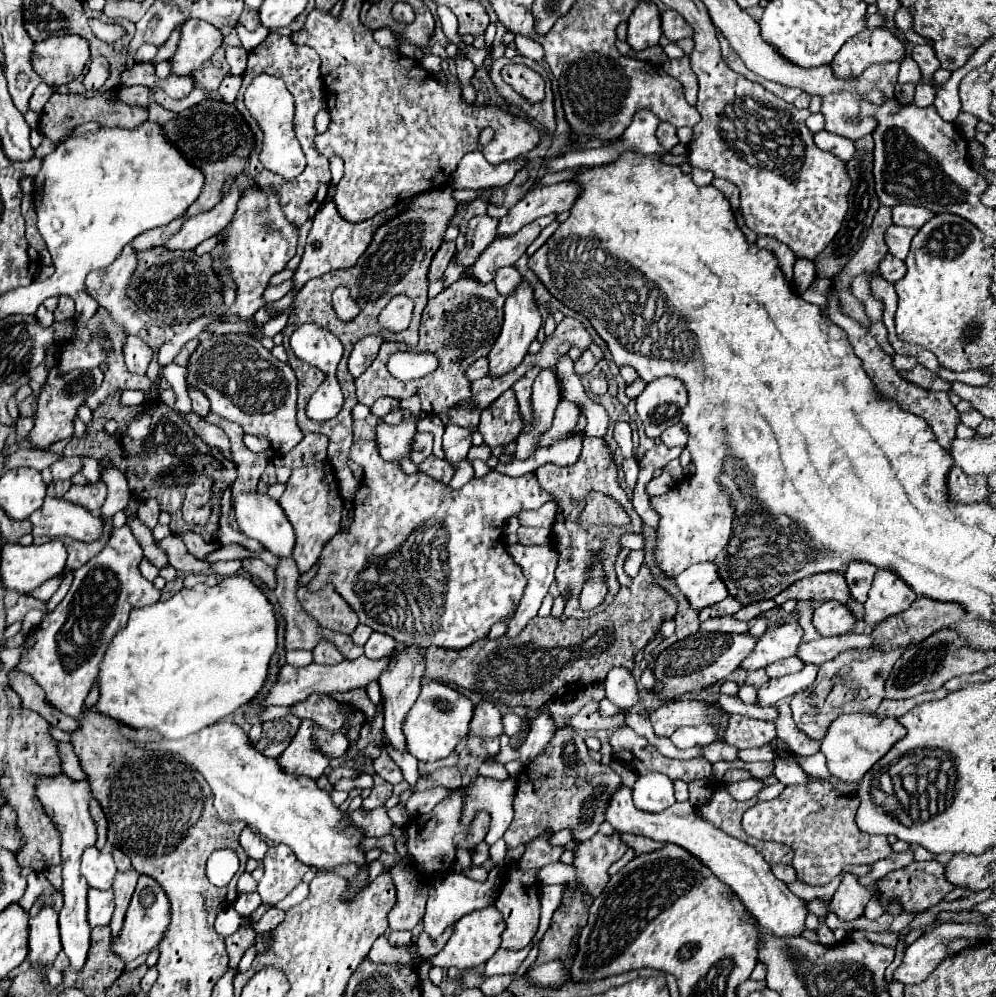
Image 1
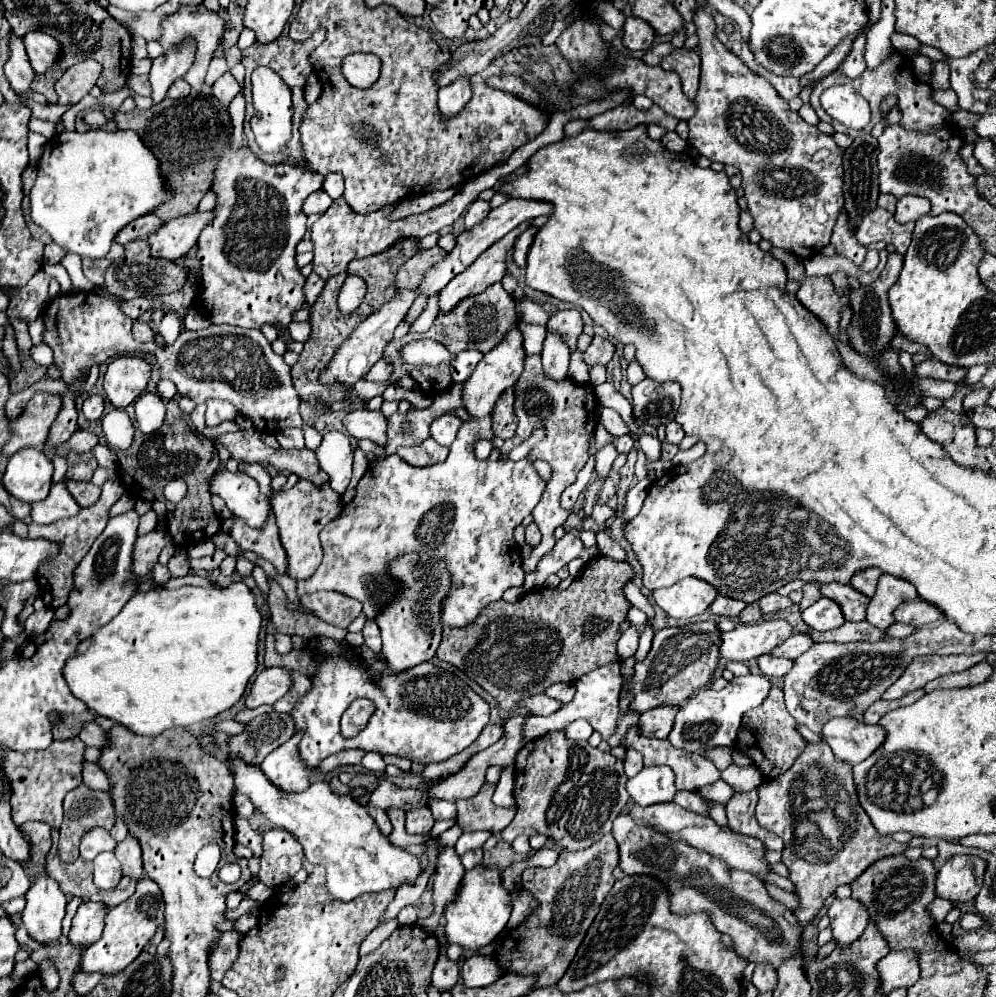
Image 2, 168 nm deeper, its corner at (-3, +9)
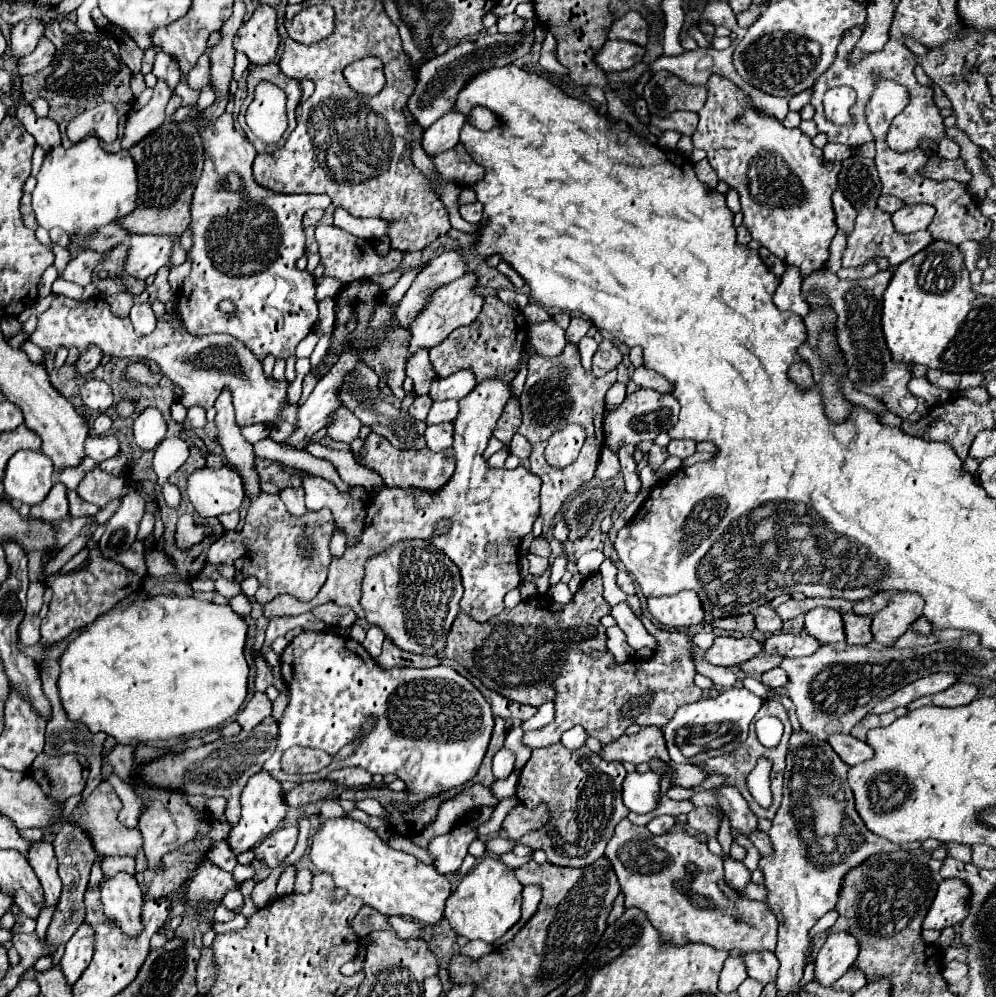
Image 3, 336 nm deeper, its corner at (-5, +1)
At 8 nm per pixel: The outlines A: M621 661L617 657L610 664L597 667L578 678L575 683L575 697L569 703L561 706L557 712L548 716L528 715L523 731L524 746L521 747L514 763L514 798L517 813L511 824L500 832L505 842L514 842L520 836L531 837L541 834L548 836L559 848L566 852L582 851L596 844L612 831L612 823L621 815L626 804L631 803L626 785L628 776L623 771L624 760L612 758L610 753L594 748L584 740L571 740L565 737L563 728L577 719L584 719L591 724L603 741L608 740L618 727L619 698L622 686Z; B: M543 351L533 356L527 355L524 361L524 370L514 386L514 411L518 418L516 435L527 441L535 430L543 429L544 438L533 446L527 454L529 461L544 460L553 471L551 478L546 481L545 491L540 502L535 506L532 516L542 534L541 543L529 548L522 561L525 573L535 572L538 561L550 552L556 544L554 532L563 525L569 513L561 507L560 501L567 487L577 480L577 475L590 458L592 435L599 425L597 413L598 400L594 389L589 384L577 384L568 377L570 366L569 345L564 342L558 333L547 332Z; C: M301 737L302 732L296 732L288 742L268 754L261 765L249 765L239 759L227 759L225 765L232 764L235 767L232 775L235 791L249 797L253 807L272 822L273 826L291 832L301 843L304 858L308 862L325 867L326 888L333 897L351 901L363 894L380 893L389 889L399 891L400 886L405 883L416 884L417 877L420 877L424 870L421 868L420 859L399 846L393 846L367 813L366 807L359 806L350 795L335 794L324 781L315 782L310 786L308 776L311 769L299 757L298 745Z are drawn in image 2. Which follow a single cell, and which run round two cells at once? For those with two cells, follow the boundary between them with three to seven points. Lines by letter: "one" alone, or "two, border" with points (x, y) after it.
A: two, border (562, 731), (551, 730), (524, 743)
B: two, border (540, 354), (541, 365), (546, 375), (552, 379), (567, 377)
C: two, border (259, 765), (260, 771), (283, 791), (299, 792), (309, 784)

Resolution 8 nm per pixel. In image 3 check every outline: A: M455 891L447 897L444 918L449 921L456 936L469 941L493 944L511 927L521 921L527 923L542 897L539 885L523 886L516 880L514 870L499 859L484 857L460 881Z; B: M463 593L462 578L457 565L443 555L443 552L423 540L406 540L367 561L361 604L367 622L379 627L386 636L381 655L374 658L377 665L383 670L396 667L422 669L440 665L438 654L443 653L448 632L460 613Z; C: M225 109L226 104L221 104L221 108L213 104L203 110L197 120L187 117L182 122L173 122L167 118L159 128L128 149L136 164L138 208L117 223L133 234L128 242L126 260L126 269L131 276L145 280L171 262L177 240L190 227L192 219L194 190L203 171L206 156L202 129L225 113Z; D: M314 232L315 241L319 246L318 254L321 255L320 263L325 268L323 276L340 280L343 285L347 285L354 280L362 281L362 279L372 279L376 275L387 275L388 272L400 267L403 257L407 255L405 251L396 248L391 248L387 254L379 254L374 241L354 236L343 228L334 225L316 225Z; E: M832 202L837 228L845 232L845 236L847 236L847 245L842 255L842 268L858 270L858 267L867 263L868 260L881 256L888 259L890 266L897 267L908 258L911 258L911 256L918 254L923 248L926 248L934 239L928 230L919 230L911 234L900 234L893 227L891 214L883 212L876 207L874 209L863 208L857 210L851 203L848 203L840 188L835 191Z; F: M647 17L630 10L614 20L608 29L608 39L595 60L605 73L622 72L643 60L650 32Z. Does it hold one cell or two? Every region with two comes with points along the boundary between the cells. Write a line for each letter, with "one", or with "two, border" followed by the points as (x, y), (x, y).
A: two, border (524, 887), (521, 891), (520, 920)
B: two, border (386, 639), (401, 650), (413, 654), (437, 655)
C: two, border (133, 234), (170, 233), (177, 239)
D: one
E: two, border (858, 210), (853, 228), (848, 237)
F: two, border (608, 39), (628, 39), (643, 46)

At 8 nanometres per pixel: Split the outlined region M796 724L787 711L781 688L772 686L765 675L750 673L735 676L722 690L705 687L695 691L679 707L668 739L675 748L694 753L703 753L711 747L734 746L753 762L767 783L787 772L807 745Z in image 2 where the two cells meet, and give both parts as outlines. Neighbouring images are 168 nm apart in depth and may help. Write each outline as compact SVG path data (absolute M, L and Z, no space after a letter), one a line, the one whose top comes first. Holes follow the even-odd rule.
M747 674L735 676L722 690L709 687L695 691L685 704L679 707L673 727L668 736L669 743L686 752L703 753L711 747L731 747L746 712L763 703L771 682L765 675Z
M772 685L763 703L743 716L734 747L753 762L753 766L759 770L763 782L767 783L782 776L805 749L807 741L796 730L796 724L798 724L796 720L787 711L783 691Z

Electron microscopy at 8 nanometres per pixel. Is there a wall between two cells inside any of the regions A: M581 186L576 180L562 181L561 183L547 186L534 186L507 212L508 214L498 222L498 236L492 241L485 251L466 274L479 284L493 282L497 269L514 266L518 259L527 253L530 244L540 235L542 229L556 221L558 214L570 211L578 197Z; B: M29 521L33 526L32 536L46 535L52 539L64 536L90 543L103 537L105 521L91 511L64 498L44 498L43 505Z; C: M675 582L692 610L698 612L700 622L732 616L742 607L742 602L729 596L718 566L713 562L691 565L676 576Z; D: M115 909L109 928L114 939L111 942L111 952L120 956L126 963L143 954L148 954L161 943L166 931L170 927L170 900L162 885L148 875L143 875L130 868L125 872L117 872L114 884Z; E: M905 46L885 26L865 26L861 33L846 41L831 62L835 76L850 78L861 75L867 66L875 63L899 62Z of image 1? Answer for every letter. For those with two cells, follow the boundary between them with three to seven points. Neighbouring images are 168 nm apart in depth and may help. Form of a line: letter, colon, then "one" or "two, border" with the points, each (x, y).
A: two, border (557, 214), (549, 212), (532, 220), (511, 235), (498, 236)
B: one
C: two, border (728, 596), (705, 606), (698, 612)
D: two, border (141, 874), (137, 878), (131, 894), (121, 930), (114, 939)
E: one

